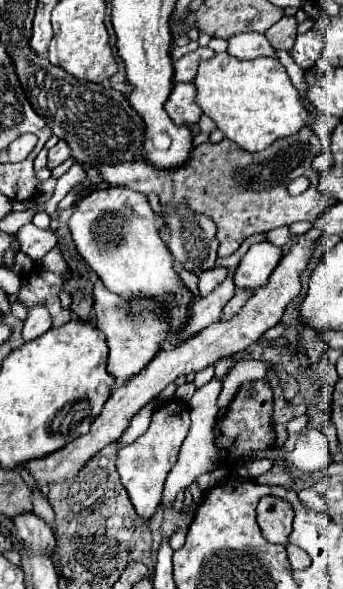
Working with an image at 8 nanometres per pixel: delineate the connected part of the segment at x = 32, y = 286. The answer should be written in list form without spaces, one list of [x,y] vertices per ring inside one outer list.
[[[53,248],[43,258],[43,272],[41,268],[33,268],[29,274],[23,276],[23,286],[19,296],[19,302],[27,308],[43,304],[49,314],[53,316],[53,326],[59,328],[71,320],[71,312],[61,308],[59,304],[59,290],[63,288],[65,280],[69,276],[67,264],[61,258],[59,248]]]

